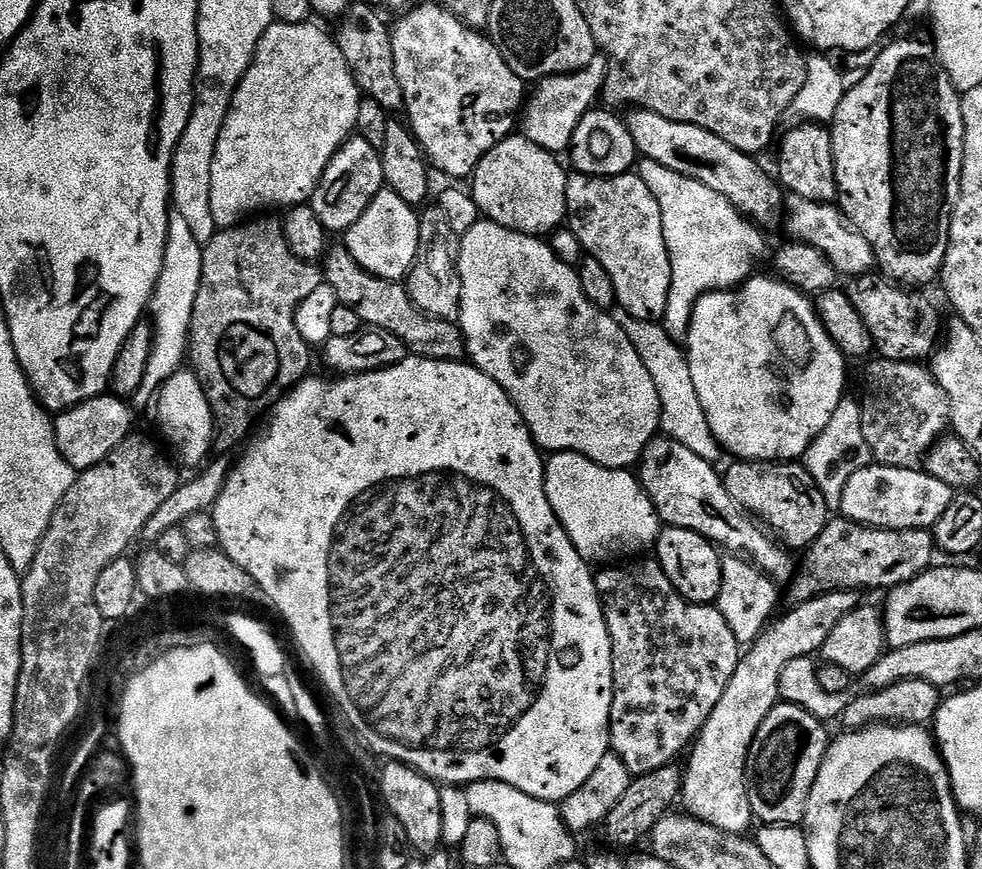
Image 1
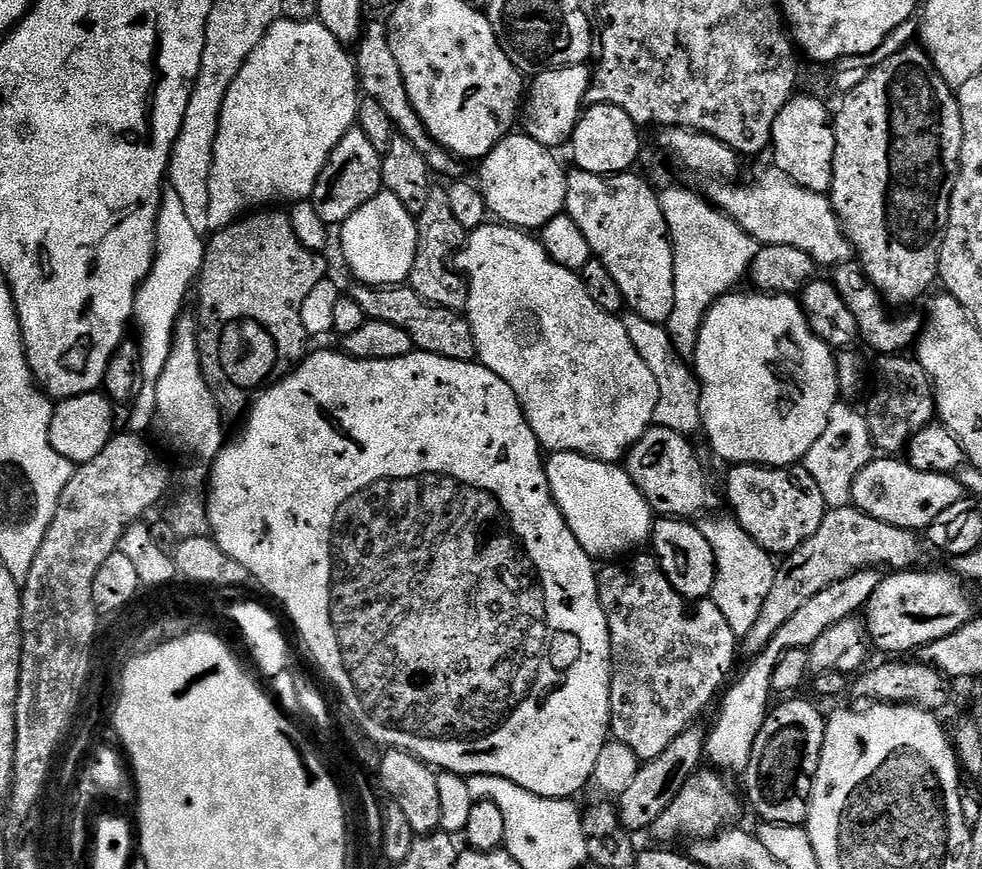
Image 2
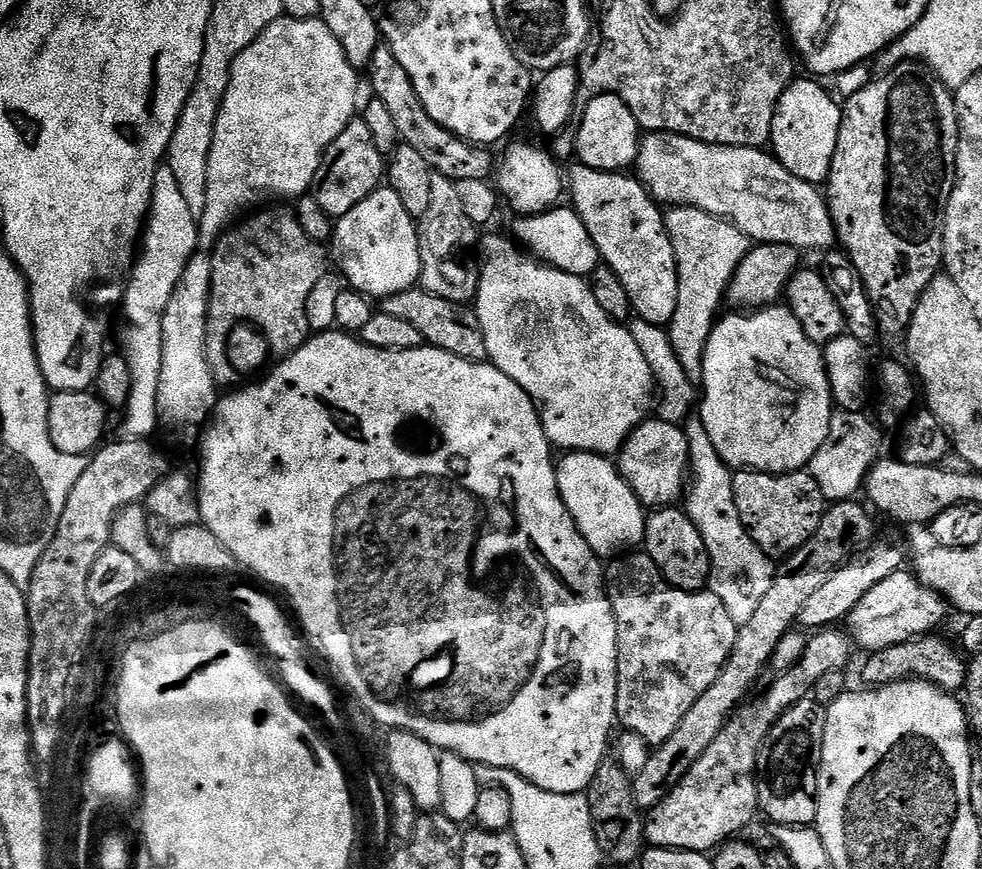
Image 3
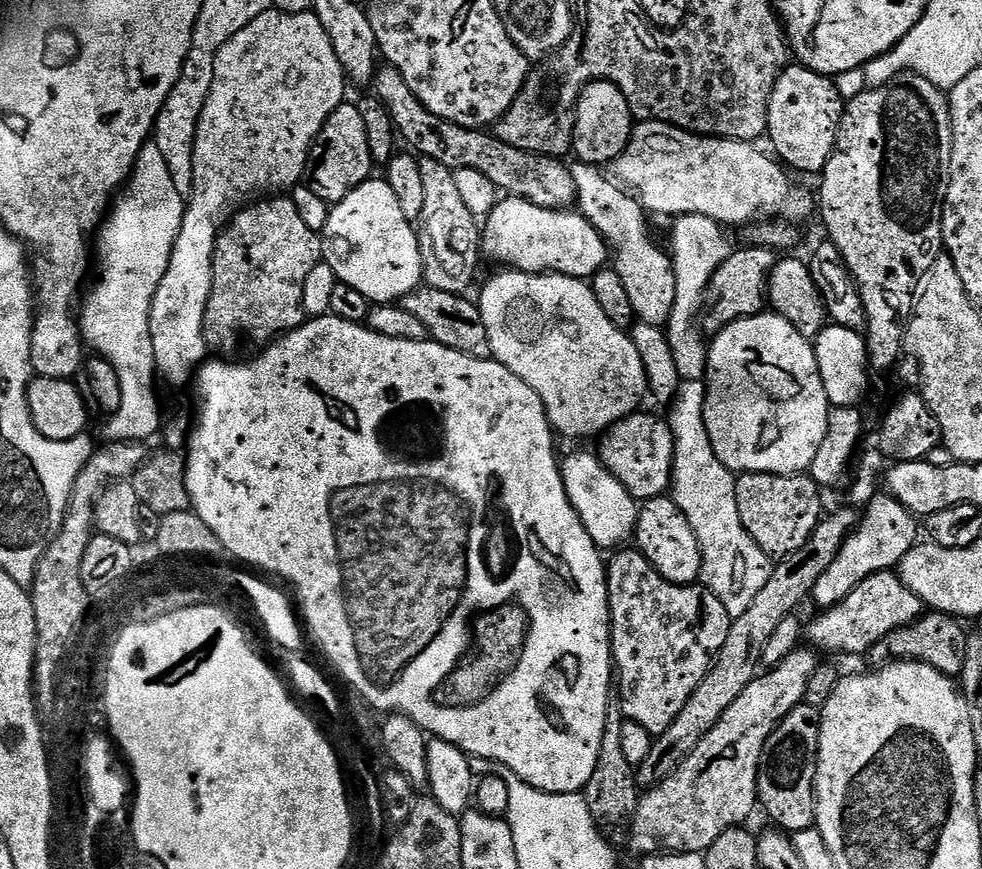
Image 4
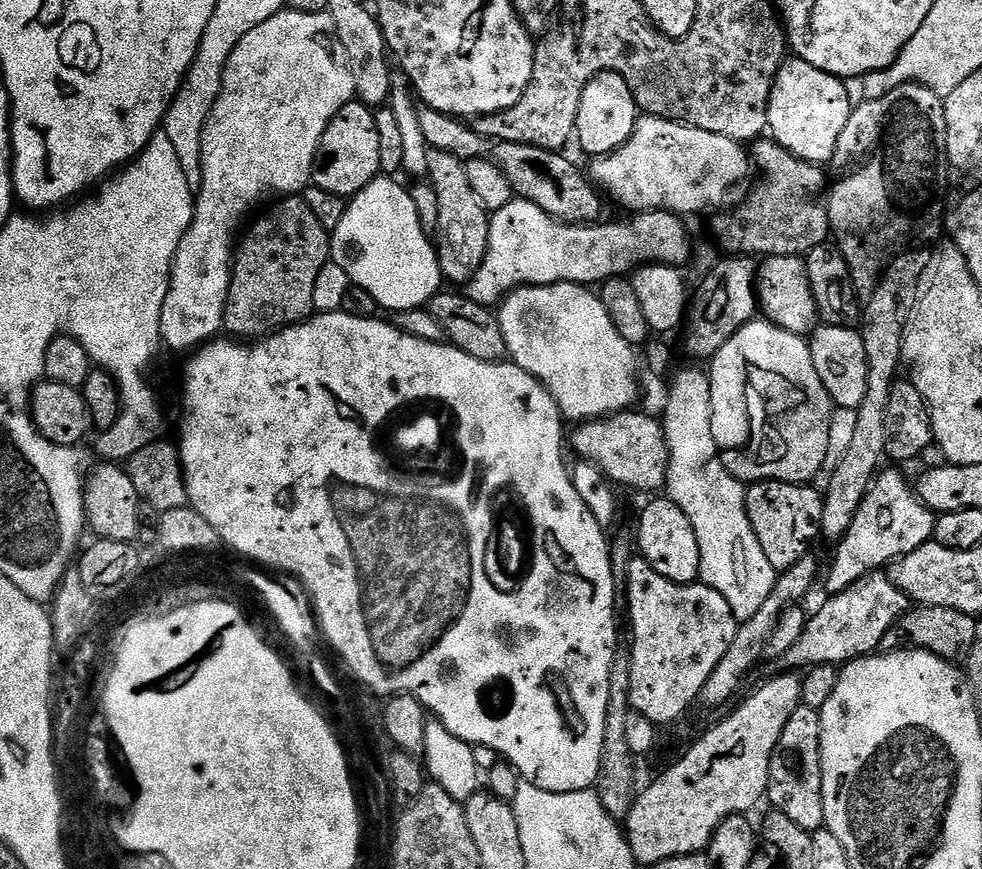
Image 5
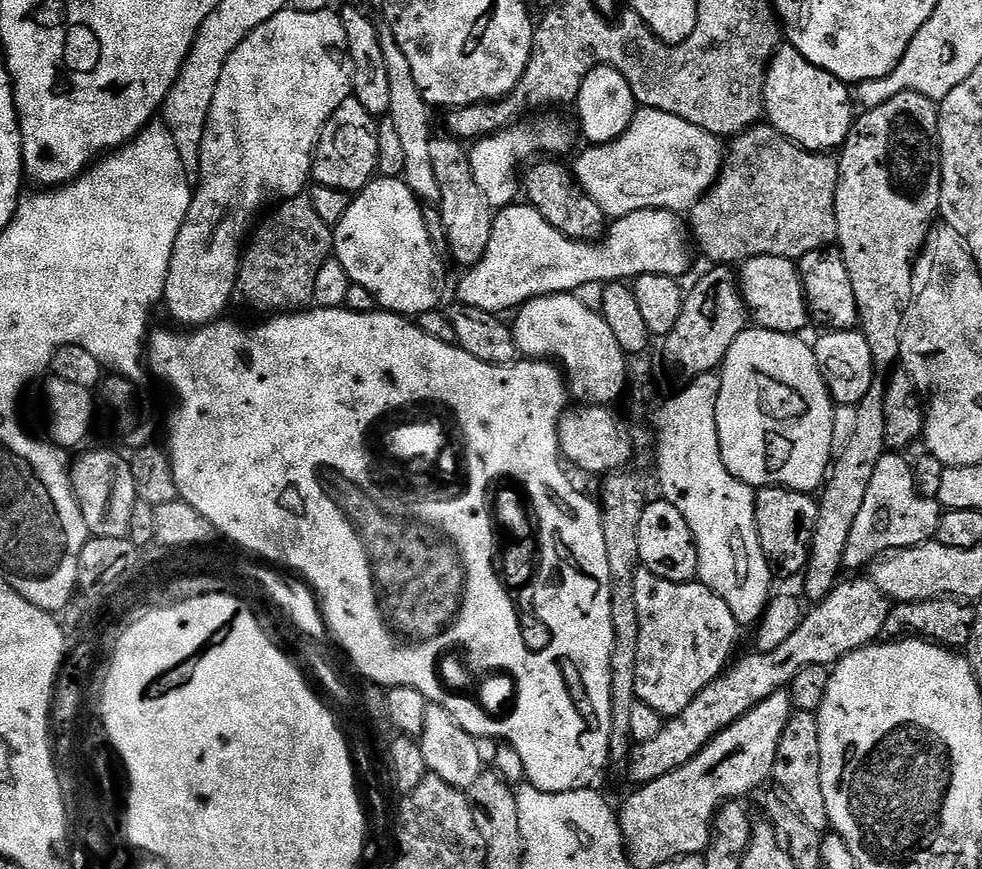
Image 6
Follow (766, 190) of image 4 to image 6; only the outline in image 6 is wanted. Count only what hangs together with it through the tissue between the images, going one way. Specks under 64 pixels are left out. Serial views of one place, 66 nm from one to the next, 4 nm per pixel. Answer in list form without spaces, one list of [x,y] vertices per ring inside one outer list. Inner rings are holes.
[[[643,106],[637,107],[630,126],[621,136],[585,149],[576,160],[576,168],[574,164],[576,183],[586,195],[594,198],[596,205],[608,218],[626,216],[632,211],[647,208],[665,208],[679,214],[687,213],[716,185],[726,155],[721,137],[694,126],[686,118],[676,116],[673,112],[663,112],[657,108]]]

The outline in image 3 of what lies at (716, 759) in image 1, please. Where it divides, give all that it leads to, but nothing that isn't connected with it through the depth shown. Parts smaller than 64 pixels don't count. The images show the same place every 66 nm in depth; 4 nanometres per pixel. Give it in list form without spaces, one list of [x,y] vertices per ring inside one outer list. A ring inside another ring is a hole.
[[[873,542],[867,545],[866,552],[868,556],[864,556],[861,560],[857,558],[849,559],[844,565],[839,568],[834,575],[832,575],[826,582],[826,586],[821,586],[820,589],[813,594],[813,596],[807,600],[806,606],[802,610],[800,619],[798,621],[799,627],[804,630],[823,630],[829,626],[836,626],[841,623],[851,612],[854,610],[854,606],[858,606],[858,602],[862,602],[862,598],[865,597],[869,590],[874,590],[874,586],[878,582],[884,581],[886,578],[890,578],[890,574],[901,571],[905,567],[904,564],[904,552],[900,548],[895,548],[892,544],[880,544],[881,542]]]

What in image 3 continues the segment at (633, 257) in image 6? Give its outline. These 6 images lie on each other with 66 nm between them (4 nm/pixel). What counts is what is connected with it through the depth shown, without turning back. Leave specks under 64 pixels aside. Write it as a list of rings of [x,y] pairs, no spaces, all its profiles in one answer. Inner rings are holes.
[[[558,206],[540,214],[523,215],[514,226],[515,239],[535,258],[564,273],[589,277],[599,267],[597,247],[575,209]]]

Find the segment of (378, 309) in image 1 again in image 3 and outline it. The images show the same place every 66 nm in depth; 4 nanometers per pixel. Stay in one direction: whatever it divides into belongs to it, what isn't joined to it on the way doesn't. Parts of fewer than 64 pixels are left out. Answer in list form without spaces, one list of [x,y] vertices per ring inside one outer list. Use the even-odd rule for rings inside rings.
[[[419,286],[410,289],[409,292],[399,292],[393,296],[383,297],[382,304],[384,304],[382,306],[384,314],[393,315],[395,318],[402,318],[406,322],[410,322],[422,334],[425,345],[441,348],[444,352],[454,354],[463,360],[477,362],[488,360],[486,342],[484,335],[480,333],[480,326],[476,322],[476,317],[461,305],[443,300],[441,296],[435,296],[433,292],[426,292]]]

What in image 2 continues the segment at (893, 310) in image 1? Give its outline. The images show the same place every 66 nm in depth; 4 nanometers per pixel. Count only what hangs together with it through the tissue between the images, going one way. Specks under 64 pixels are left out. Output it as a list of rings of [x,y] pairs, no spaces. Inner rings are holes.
[[[859,263],[835,265],[833,272],[836,273],[831,273],[830,279],[836,285],[838,294],[842,294],[842,302],[850,306],[850,314],[854,314],[854,322],[858,322],[860,340],[865,344],[865,349],[873,348],[873,353],[894,356],[907,353],[919,341],[922,333],[921,317],[919,320],[916,316],[900,316],[895,320],[892,317],[893,309],[886,303],[879,290],[868,281],[868,275]]]

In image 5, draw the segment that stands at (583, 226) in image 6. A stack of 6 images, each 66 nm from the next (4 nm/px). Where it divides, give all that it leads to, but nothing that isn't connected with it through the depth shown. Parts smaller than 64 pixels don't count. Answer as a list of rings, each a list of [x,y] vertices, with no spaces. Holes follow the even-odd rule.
[[[427,106],[421,107],[419,111],[418,123],[422,128],[422,138],[426,140],[431,151],[452,154],[454,158],[465,162],[486,153],[487,159],[504,173],[508,185],[517,197],[529,200],[553,219],[571,225],[587,225],[597,219],[597,193],[594,191],[594,185],[585,173],[584,176],[580,173],[580,168],[574,161],[564,157],[563,151],[551,152],[529,144],[515,144],[505,140],[495,141],[490,147],[488,139],[472,131],[463,119],[435,112]]]

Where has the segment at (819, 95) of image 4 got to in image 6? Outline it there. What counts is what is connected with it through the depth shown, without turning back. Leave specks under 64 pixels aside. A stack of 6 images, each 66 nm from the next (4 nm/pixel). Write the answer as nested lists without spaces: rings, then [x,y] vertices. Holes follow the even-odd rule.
[[[781,46],[772,55],[764,87],[766,120],[800,147],[809,150],[843,149],[844,140],[852,133],[852,104],[854,96],[849,85],[811,64],[797,48]]]

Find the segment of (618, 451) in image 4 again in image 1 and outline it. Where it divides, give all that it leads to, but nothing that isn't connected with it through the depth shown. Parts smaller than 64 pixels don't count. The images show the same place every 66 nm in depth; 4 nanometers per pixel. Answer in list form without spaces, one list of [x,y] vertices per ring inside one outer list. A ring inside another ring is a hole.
[[[663,434],[657,435],[640,456],[638,479],[640,487],[652,500],[656,515],[665,525],[694,530],[713,544],[725,549],[728,547],[729,553],[754,562],[769,578],[777,582],[791,581],[794,575],[793,553],[748,509],[730,498],[723,475],[710,462],[704,461],[682,443]]]

